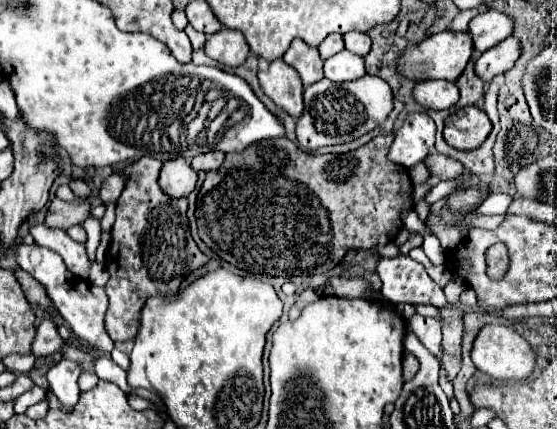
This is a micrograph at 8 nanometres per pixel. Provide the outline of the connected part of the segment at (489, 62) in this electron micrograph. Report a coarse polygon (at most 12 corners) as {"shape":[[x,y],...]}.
{"shape":[[516,37],[484,51],[474,65],[490,83],[514,67],[520,57]]}

